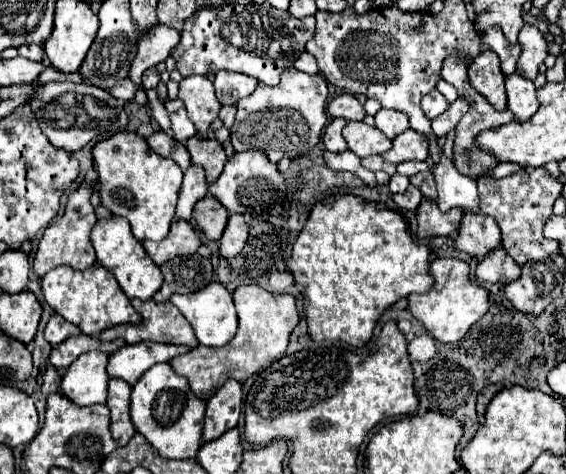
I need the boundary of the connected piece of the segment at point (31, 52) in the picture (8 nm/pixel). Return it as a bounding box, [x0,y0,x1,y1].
[17,45,43,61]

